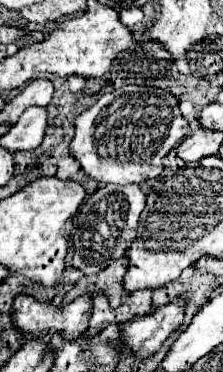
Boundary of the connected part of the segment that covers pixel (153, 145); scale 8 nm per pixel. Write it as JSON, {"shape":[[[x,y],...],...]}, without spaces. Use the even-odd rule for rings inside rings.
{"shape":[[[138,84],[120,86],[76,116],[76,134],[70,142],[70,152],[82,170],[98,182],[140,184],[156,178],[164,168],[162,160],[168,152],[190,134],[190,126],[180,114],[178,104],[178,98],[162,88]]]}

